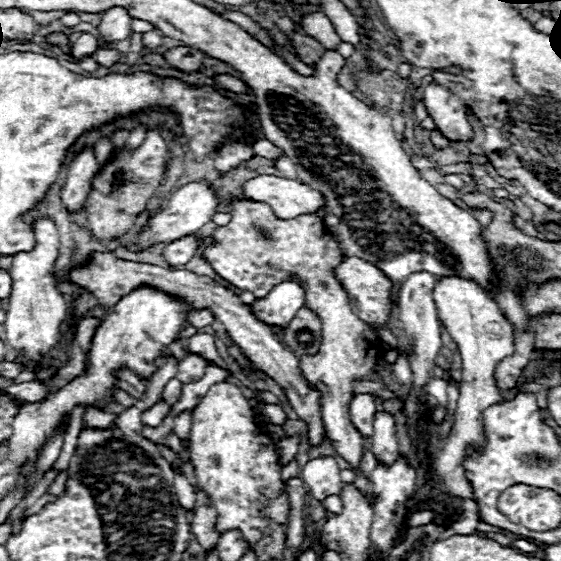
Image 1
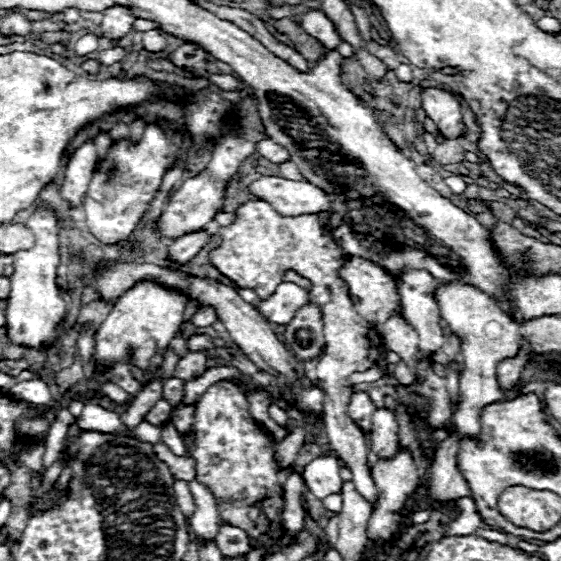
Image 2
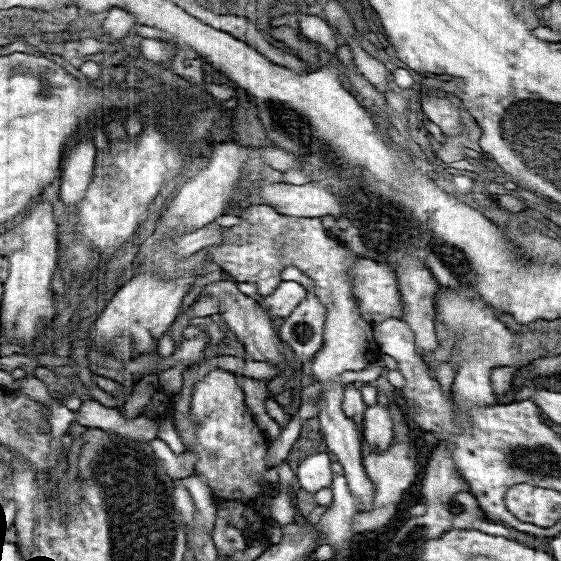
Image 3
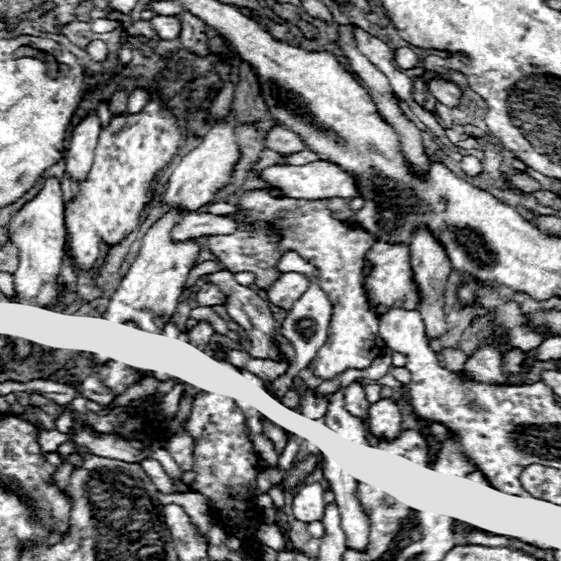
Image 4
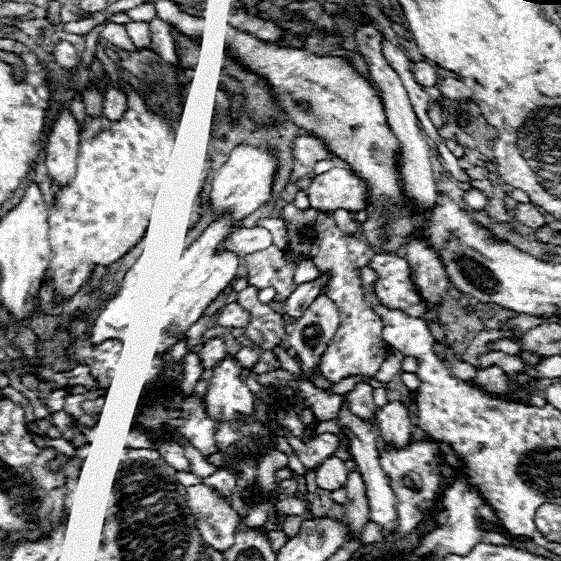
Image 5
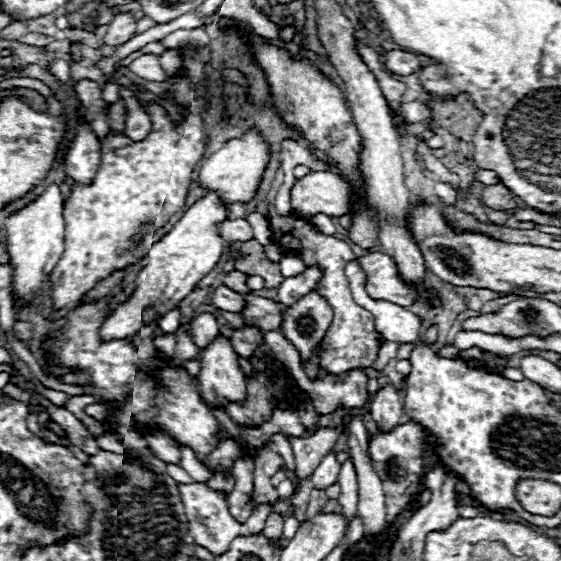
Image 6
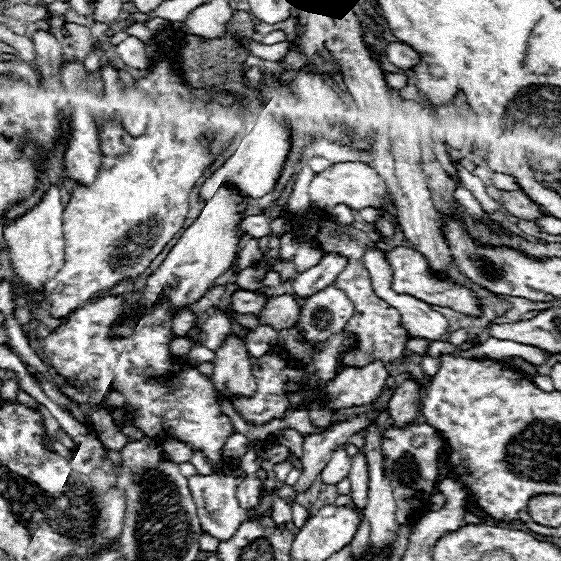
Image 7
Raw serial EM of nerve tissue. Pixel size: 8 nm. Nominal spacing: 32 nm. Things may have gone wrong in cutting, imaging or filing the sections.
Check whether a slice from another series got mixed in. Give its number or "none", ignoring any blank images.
none

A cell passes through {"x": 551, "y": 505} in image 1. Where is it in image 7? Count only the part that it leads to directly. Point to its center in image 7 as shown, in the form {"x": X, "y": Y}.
{"x": 553, "y": 511}

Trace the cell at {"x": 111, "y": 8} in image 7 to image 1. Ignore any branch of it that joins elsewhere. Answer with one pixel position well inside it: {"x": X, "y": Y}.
{"x": 115, "y": 27}

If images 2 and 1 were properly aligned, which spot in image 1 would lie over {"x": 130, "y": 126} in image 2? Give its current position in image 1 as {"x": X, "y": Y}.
{"x": 130, "y": 126}

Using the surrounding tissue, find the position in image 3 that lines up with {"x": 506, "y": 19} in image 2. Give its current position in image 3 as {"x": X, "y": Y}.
{"x": 499, "y": 29}

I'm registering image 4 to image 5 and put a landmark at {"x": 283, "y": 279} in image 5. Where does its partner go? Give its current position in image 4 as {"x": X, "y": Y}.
{"x": 263, "y": 265}

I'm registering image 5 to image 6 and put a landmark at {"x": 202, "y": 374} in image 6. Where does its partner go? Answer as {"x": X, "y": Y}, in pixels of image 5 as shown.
{"x": 209, "y": 389}

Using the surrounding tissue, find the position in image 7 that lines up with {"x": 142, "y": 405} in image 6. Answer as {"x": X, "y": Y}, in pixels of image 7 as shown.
{"x": 159, "y": 411}

